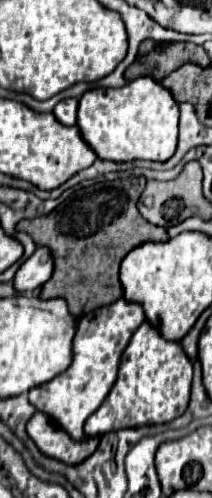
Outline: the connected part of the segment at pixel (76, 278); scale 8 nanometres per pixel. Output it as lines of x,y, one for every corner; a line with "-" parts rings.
144,176
98,182
76,190
50,214
22,220
18,224
18,230
28,232
38,246
48,246
54,256
54,274
42,286
42,298
64,298
70,312
80,318
96,310
96,306
110,304
124,296
124,288
118,278
122,258
144,242
168,240
166,228
150,224
138,212
138,200
144,186

